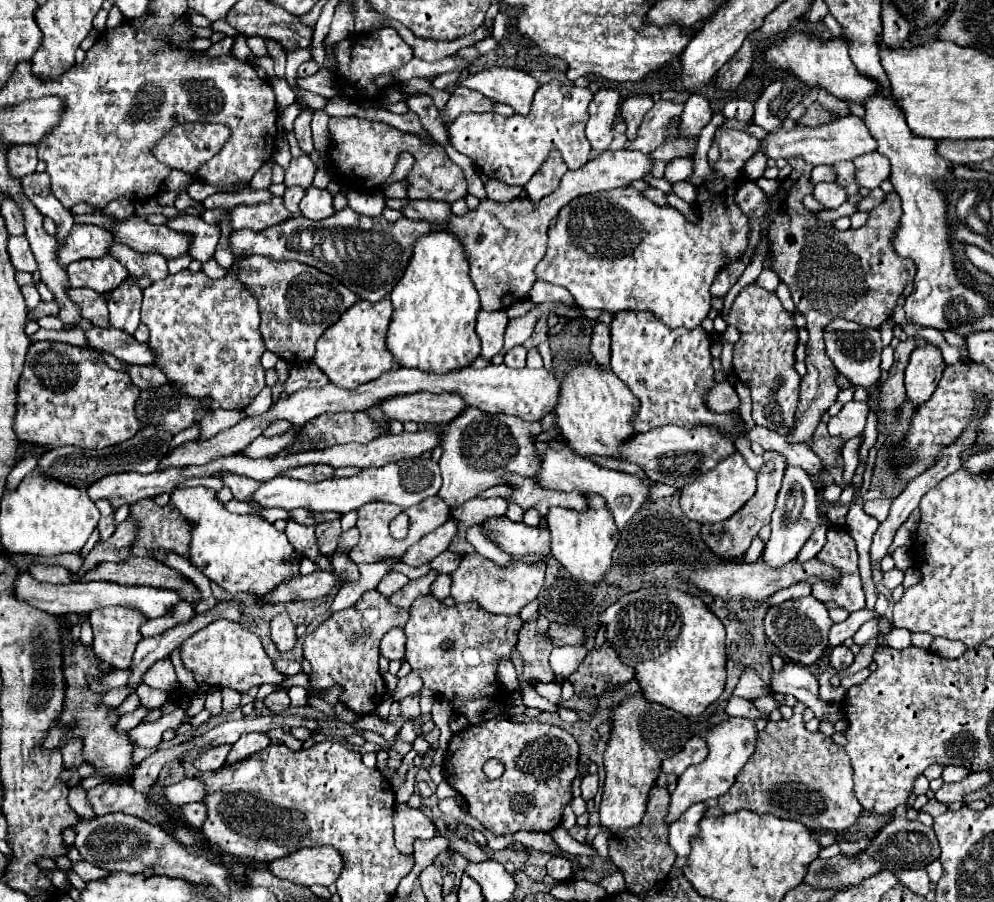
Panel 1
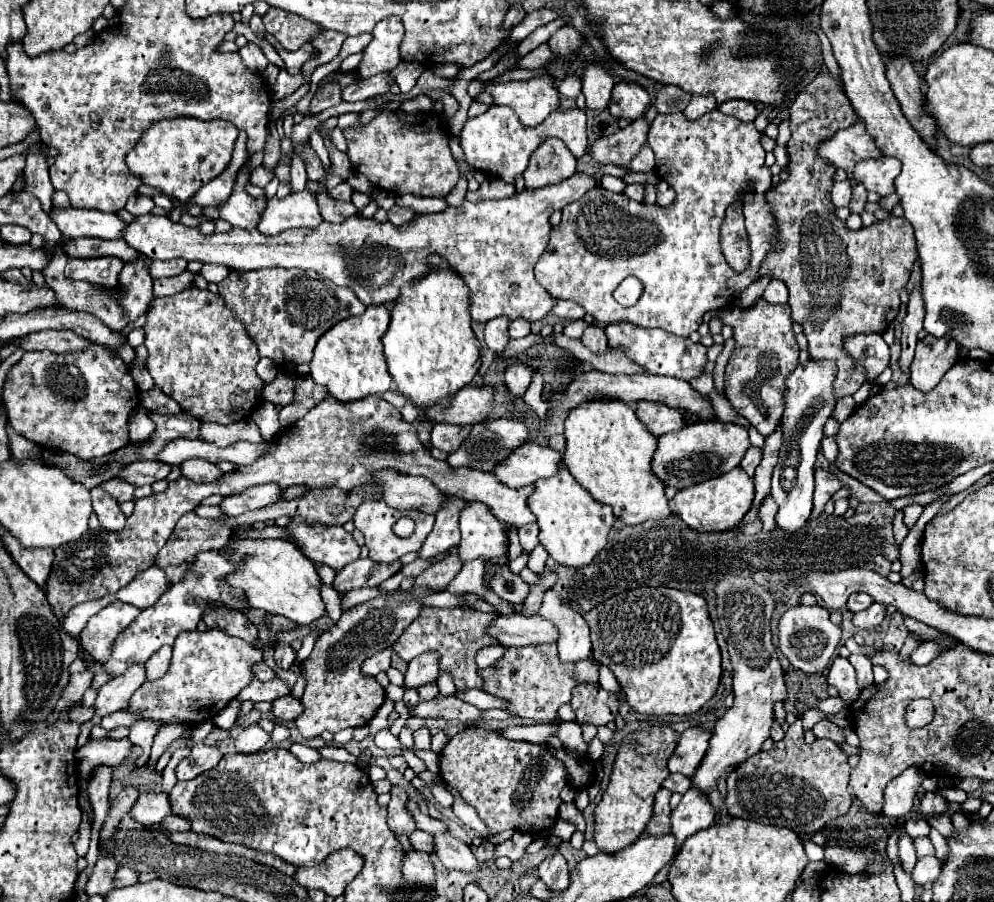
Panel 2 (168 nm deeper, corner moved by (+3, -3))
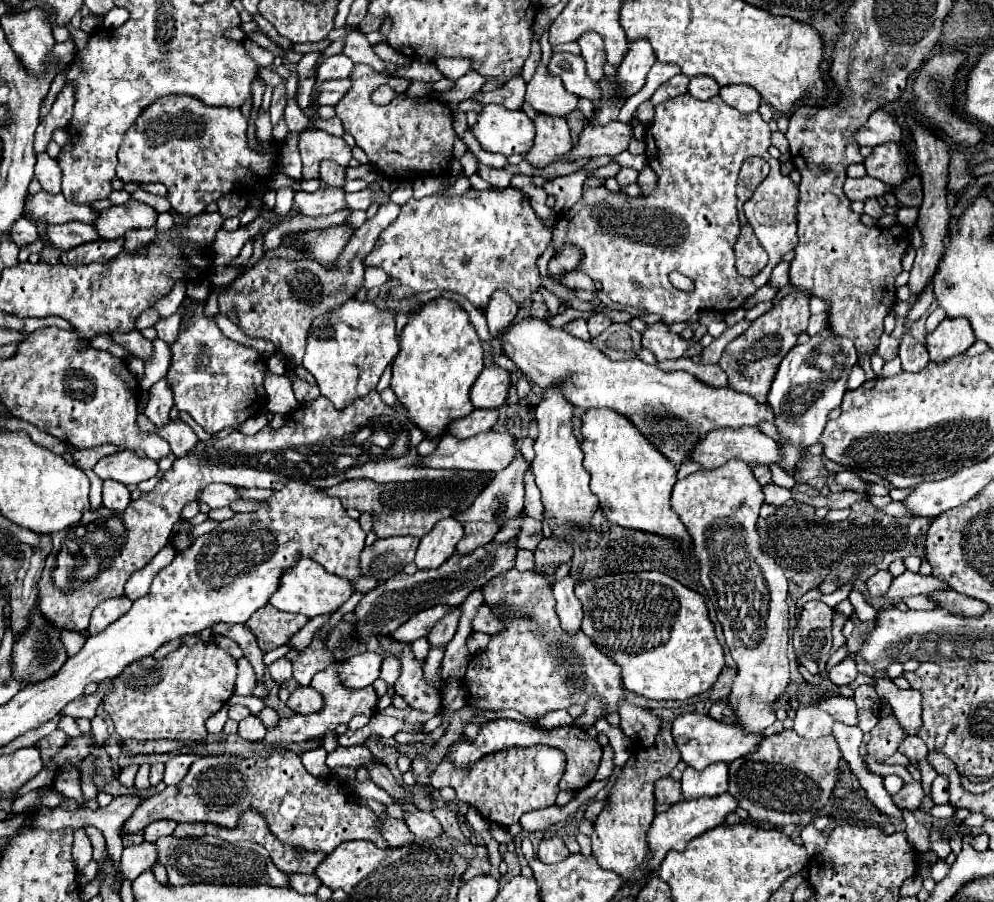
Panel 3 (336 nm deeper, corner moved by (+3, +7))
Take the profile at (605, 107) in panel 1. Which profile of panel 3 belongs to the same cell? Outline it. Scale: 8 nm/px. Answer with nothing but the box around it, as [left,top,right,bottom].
[578,33,606,81]

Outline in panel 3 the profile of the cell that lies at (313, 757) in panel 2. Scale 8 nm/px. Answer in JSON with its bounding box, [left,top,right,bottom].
[300,747,328,775]

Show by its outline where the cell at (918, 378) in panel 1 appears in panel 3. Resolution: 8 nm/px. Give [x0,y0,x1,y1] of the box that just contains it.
[926,317,976,363]

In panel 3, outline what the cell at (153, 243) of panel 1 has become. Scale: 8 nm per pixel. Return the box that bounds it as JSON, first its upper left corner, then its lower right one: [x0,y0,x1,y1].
[26,191,100,225]

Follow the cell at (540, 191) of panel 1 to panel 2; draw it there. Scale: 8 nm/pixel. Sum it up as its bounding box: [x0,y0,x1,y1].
[524,139,576,187]

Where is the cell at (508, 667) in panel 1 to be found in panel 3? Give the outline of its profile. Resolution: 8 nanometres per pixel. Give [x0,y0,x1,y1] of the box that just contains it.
[468,633,490,653]

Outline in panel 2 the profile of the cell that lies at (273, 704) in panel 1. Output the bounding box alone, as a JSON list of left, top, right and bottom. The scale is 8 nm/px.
[272,695,304,721]

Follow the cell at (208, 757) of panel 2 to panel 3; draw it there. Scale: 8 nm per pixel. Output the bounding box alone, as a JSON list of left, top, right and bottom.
[164,753,200,785]

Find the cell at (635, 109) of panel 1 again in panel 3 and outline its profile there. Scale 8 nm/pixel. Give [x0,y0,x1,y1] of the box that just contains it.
[616,41,656,99]

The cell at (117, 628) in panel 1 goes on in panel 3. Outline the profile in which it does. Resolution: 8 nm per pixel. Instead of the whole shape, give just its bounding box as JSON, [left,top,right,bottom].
[88,597,132,635]

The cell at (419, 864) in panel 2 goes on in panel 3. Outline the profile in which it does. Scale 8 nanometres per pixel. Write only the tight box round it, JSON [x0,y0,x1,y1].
[382,817,414,849]

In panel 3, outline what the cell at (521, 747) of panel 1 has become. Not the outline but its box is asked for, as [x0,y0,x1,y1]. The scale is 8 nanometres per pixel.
[432,745,566,825]

